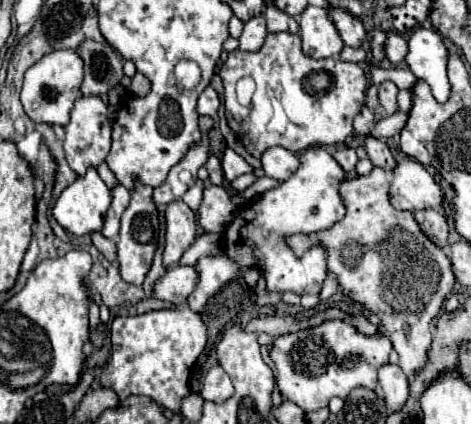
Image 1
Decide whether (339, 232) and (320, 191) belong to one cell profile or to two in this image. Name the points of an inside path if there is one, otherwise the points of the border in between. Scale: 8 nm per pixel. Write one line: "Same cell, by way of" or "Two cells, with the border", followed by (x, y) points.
Two cells, with the border (296, 233), (310, 234), (329, 229), (334, 223), (337, 223), (344, 217), (345, 207), (344, 203), (342, 203), (338, 187), (347, 178)

